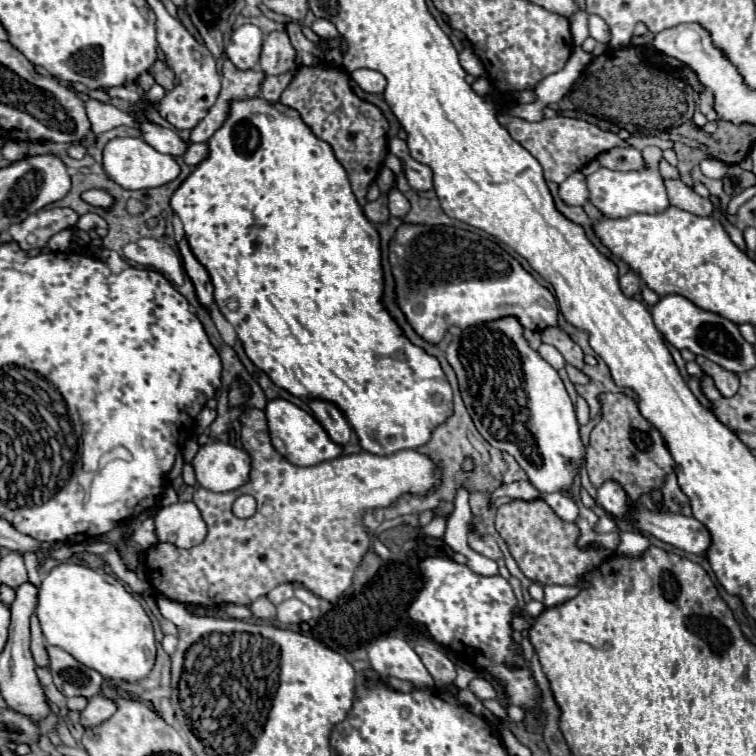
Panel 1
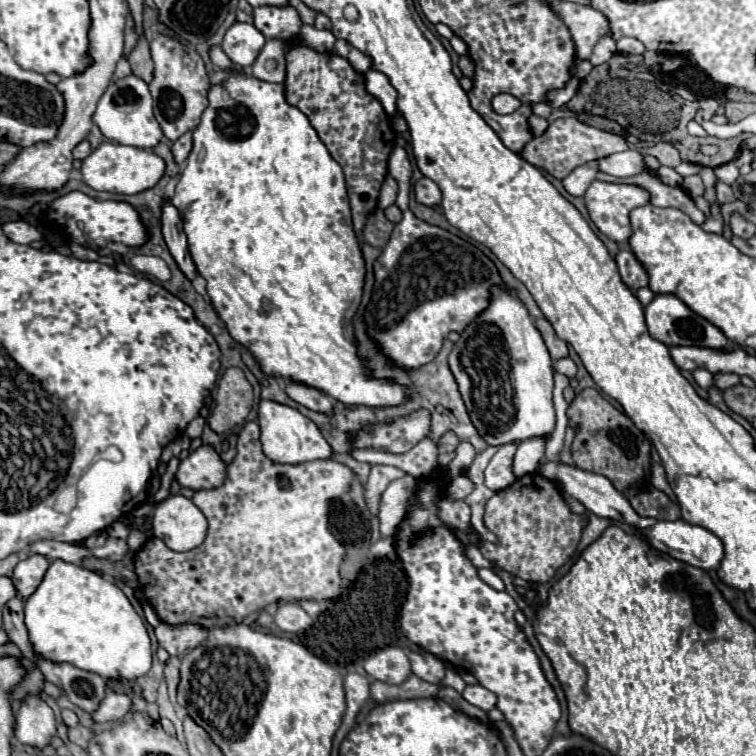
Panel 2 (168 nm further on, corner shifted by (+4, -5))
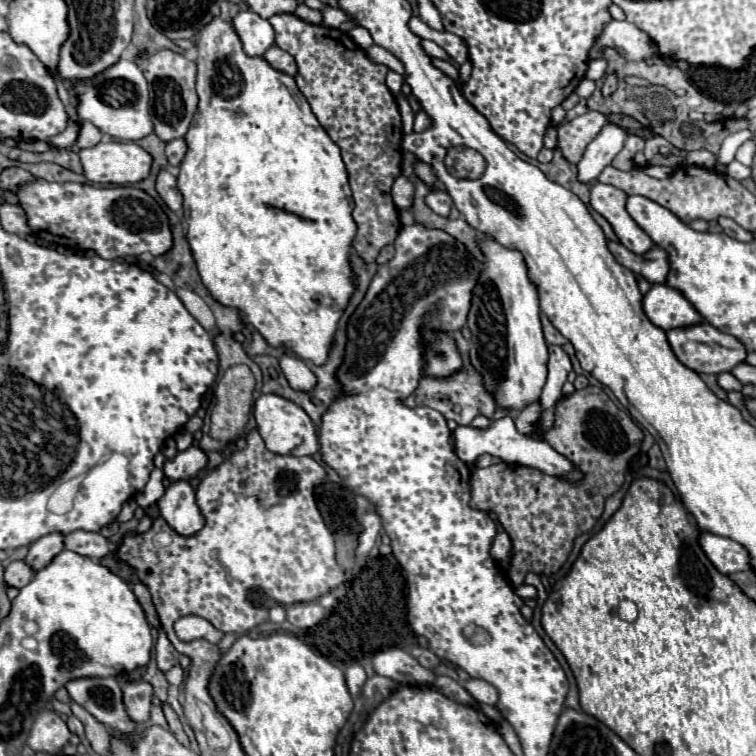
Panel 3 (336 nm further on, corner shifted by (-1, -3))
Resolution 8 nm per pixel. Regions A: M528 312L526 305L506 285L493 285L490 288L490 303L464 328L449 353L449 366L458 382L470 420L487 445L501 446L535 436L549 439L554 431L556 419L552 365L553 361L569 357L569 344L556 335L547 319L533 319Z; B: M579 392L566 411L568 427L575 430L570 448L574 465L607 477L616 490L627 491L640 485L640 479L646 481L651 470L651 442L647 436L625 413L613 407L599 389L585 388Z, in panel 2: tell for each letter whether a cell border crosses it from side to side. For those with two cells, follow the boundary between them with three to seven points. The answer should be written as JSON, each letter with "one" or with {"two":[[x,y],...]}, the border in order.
{"A":{"two":[[533,319],[533,324],[541,334],[545,347],[553,360]]},"B":"one"}

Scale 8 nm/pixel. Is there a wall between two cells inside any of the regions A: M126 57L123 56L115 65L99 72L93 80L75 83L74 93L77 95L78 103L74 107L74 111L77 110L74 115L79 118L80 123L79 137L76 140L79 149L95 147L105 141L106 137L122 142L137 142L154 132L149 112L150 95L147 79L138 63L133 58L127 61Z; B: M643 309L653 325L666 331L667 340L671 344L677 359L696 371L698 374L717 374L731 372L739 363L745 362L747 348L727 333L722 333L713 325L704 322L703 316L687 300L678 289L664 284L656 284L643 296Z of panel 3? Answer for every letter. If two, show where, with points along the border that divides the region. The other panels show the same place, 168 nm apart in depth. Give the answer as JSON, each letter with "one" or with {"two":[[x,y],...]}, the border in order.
{"A":{"two":[[79,119],[92,122],[105,137]]},"B":{"two":[[704,322],[691,326],[671,328],[666,332]]}}

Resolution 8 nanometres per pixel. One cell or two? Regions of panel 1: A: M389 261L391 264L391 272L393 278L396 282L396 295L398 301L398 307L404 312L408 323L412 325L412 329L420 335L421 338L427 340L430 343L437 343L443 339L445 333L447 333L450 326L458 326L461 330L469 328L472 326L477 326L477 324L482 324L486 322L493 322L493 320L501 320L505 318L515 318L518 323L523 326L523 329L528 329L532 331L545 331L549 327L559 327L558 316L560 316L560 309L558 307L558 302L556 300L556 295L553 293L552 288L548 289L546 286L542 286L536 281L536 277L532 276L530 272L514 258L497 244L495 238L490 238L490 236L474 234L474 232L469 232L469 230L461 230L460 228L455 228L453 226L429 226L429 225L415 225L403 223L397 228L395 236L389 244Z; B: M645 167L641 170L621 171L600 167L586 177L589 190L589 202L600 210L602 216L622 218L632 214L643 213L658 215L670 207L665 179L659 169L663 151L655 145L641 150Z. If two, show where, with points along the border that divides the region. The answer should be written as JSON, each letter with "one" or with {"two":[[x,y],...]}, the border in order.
{"A":"one","B":"one"}

